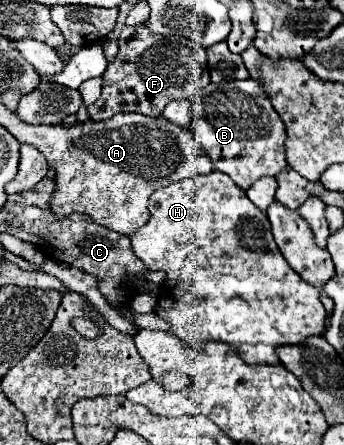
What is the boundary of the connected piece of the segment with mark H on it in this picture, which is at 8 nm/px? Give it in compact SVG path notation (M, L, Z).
M212 171L212 173L206 173L206 175L196 175L196 177L190 177L190 179L182 179L178 183L170 183L166 187L160 187L150 195L148 209L150 209L150 221L130 235L132 249L134 249L136 257L140 257L150 271L164 271L166 273L166 281L160 285L160 291L158 291L158 307L154 307L154 313L160 319L168 321L168 325L170 325L168 333L174 335L176 339L180 339L186 347L202 349L210 341L220 341L220 343L228 343L230 347L234 347L234 351L248 365L280 365L280 359L276 355L276 347L280 347L280 345L300 345L306 337L324 333L324 329L326 329L326 311L322 307L318 289L312 289L312 285L302 281L300 275L296 275L294 269L284 261L280 249L272 241L272 231L270 231L266 213L262 213L246 197L246 191L242 191L226 173Z

